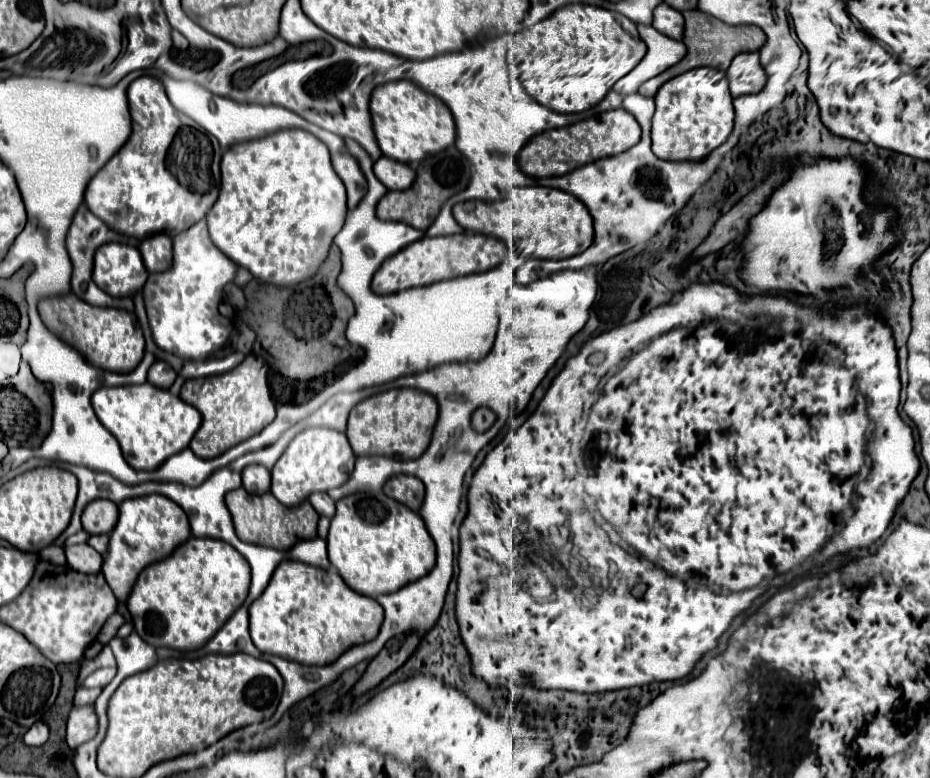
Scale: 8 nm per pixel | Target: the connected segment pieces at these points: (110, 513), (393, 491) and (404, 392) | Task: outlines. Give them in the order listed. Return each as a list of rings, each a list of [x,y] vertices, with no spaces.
[[[92,500],[82,512],[82,526],[88,534],[108,534],[116,526],[118,506],[110,500]]]
[[[400,474],[386,482],[386,494],[418,512],[424,502],[424,484],[416,476]]]
[[[396,388],[358,402],[350,412],[346,436],[356,456],[382,454],[412,460],[420,458],[420,454],[428,448],[436,420],[438,420],[438,402],[428,392],[414,388]]]

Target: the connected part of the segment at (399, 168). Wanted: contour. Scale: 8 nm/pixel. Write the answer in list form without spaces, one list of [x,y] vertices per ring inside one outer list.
[[[380,156],[374,162],[374,174],[388,190],[406,190],[414,180],[414,170],[410,170],[408,164],[402,164],[388,156]]]

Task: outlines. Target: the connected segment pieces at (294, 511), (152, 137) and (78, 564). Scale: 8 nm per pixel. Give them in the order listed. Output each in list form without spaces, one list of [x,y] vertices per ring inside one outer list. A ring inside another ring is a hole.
[[[238,488],[238,490],[228,492],[226,496],[228,496],[228,510],[232,514],[236,534],[244,542],[264,544],[264,546],[288,550],[296,542],[310,540],[310,538],[316,536],[318,514],[316,514],[316,510],[312,508],[312,504],[308,500],[302,502],[302,504],[298,504],[298,506],[294,506],[294,508],[288,508],[288,506],[280,504],[274,498],[272,492],[266,492],[262,496],[256,496],[256,494],[248,494],[244,488]]]
[[[136,78],[128,88],[128,104],[134,124],[132,134],[104,168],[92,176],[84,202],[114,232],[140,240],[156,232],[176,236],[202,220],[216,202],[220,190],[220,144],[170,104],[158,78]]]
[[[76,544],[76,546],[66,546],[66,558],[72,570],[82,572],[82,574],[98,574],[102,568],[102,554],[98,554],[92,546],[88,544]]]

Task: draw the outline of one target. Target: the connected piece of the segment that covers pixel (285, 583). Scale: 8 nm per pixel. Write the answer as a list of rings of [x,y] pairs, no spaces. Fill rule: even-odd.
[[[284,560],[262,596],[250,604],[250,636],[260,652],[308,666],[324,666],[344,648],[374,640],[382,618],[380,604],[348,588],[334,566],[324,570],[298,560]]]

